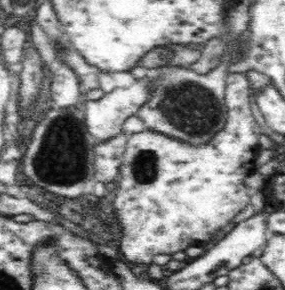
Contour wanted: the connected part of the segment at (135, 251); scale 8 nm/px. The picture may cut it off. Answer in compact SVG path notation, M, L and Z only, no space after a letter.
M229 71L226 75L225 102L228 116L226 126L215 139L206 144L191 146L179 140L163 136L151 130L127 134L125 151L119 165L120 176L113 200L114 213L122 231L119 248L126 259L151 264L153 256L172 255L187 247L208 247L214 242L218 231L226 231L235 215L239 215L250 198L244 179L256 170L255 158L259 151L261 127L251 112L250 84L245 73Z

